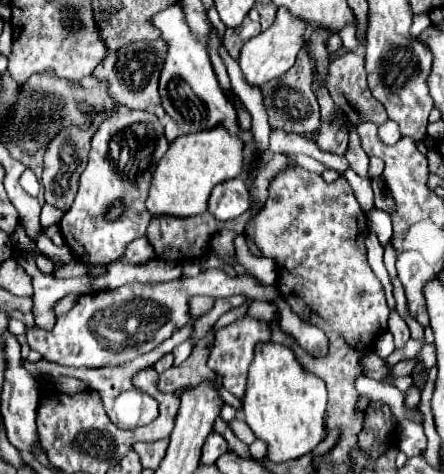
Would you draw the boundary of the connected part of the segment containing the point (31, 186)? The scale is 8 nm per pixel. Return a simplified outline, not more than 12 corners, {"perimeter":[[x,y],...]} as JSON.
{"perimeter":[[25,170],[19,184],[27,194],[37,198],[41,186],[33,170]]}

